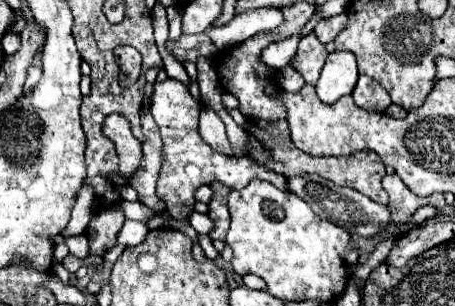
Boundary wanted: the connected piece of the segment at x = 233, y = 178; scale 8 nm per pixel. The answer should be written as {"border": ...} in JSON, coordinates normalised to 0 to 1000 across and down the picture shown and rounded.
{"border":[[[365,258],[365,265],[347,265],[338,271],[338,304],[334,304],[334,382],[352,415],[352,441],[356,441],[356,546],[352,546],[352,572],[343,592],[343,637],[365,663],[365,690],[400,722],[413,729],[413,703],[426,690],[426,631],[435,611],[444,605],[462,605],[466,592],[484,592],[488,605],[505,611],[505,618],[532,618],[545,605],[549,585],[567,578],[567,585],[585,585],[598,605],[629,618],[624,578],[615,565],[602,565],[589,546],[567,539],[563,526],[545,520],[545,513],[497,513],[479,493],[470,493],[457,467],[448,467],[448,454],[435,435],[435,369],[440,369],[440,343],[422,324],[418,297],[409,278],[400,278],[387,258]]]}

